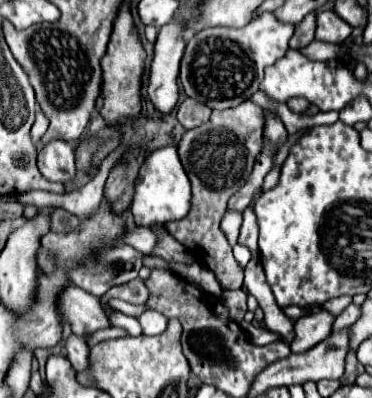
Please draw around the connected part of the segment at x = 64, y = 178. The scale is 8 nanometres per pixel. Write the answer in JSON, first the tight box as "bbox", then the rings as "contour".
{"bbox":[37,141,75,185],"contour":[[[51,141],[43,145],[39,151],[37,165],[41,175],[49,181],[57,181],[63,185],[75,181],[75,153],[73,147],[65,141]]]}

